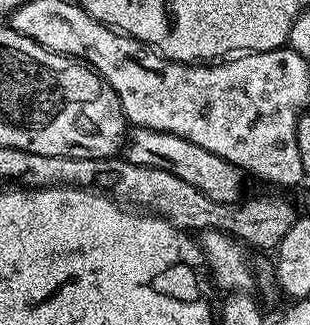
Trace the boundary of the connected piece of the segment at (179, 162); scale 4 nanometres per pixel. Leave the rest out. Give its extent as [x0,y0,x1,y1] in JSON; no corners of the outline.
[125,126,244,202]

